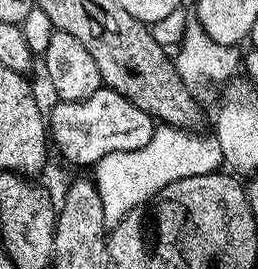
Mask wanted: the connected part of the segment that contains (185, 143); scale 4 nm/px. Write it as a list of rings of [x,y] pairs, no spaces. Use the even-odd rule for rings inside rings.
[[[162,125],[154,129],[153,138],[138,150],[108,154],[95,163],[95,183],[103,202],[106,227],[112,228],[122,222],[132,210],[144,207],[163,188],[167,188],[167,184],[175,180],[218,173],[225,161],[221,145],[216,137],[196,138],[197,136],[188,130]]]

